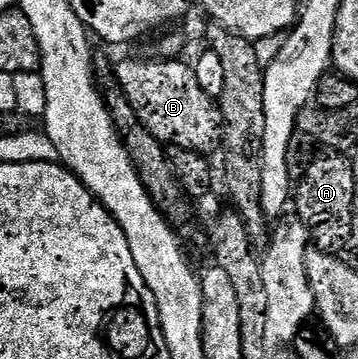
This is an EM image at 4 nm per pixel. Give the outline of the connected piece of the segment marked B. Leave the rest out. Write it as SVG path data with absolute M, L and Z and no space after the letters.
M164 58L161 64L146 64L142 60L124 60L114 68L116 81L122 86L134 114L158 138L160 143L173 148L185 148L191 152L207 153L221 143L224 123L220 117L220 105L198 86L195 67L183 64L180 58Z

